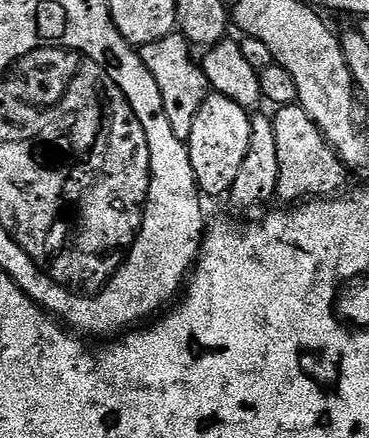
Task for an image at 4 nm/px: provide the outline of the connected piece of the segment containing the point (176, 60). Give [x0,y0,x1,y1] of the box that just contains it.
[138,30,211,141]

